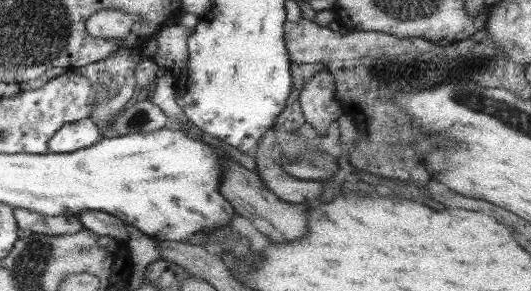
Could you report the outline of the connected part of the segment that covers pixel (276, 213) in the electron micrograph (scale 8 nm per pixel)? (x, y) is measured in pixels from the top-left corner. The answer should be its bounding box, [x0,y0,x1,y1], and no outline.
[218,158,307,244]

